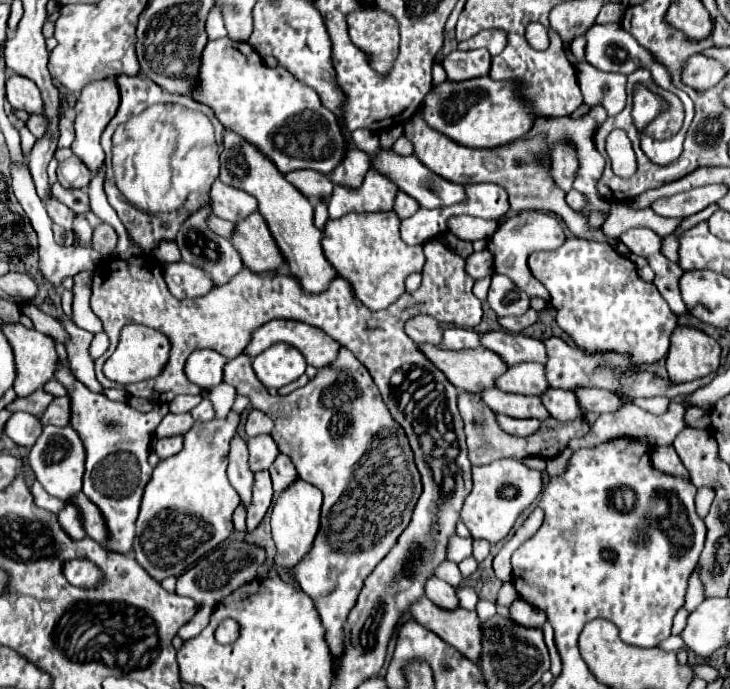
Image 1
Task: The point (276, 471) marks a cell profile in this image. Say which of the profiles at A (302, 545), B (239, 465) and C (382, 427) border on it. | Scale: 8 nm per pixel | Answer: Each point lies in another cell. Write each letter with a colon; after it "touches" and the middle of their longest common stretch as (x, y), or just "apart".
A: touches (288, 485)
B: apart
C: touches (291, 461)

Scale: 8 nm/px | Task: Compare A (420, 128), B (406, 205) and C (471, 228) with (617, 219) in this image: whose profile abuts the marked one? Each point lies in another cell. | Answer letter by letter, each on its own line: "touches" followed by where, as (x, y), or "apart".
A: touches (604, 234)
B: apart
C: apart

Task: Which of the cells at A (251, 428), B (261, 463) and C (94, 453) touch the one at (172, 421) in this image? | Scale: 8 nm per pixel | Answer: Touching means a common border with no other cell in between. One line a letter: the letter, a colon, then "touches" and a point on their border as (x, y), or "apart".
A: apart
B: apart
C: touches (158, 424)

